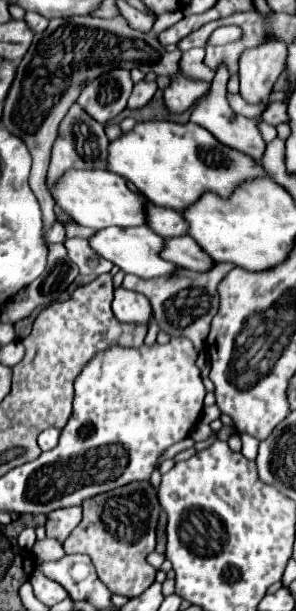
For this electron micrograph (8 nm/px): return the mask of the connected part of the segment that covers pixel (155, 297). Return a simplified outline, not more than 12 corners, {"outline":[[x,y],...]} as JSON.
{"outline":[[186,268],[168,278],[126,274],[170,336],[204,348],[218,312],[218,282],[234,268]]}

